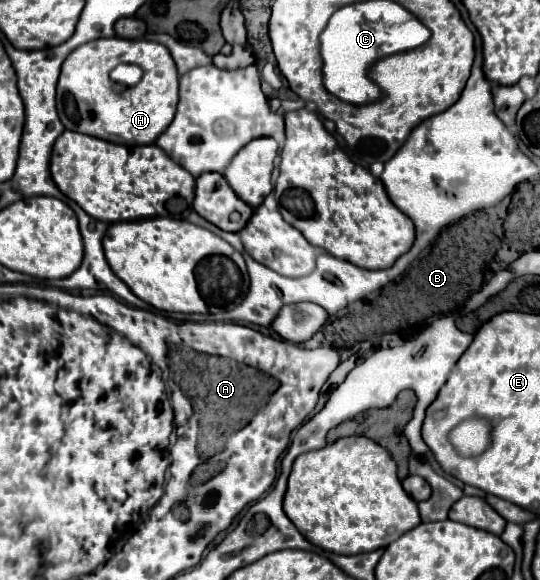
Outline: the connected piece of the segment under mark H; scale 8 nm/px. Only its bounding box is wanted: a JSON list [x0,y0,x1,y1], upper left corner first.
[57,38,177,146]

